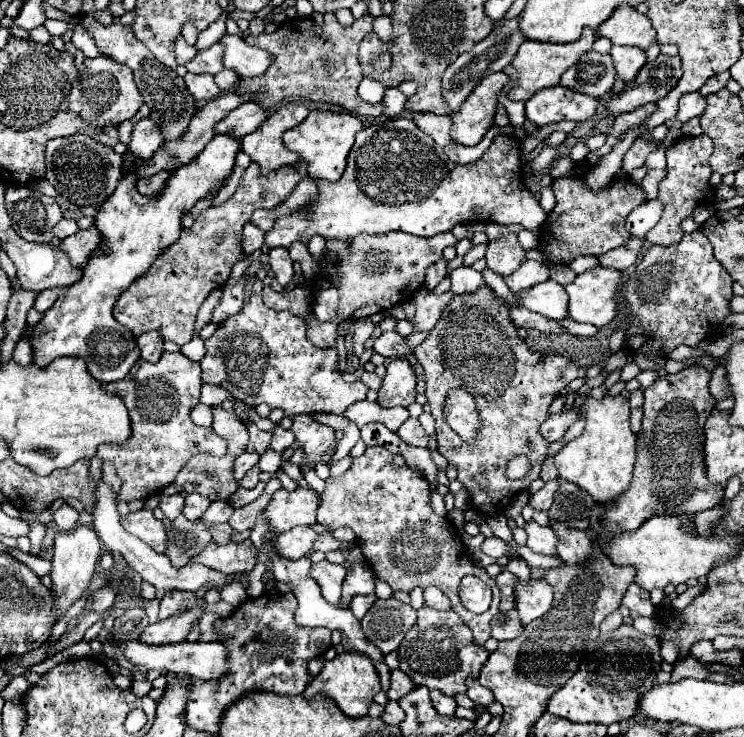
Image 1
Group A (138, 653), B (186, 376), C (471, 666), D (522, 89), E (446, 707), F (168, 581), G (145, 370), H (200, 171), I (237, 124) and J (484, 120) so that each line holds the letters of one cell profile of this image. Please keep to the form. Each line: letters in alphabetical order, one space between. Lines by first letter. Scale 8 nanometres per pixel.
A
B G
C
D
E
F
H
I
J

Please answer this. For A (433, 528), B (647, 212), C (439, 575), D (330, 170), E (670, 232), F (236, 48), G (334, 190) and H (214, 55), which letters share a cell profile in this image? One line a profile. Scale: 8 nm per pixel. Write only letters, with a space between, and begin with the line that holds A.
A C
B
D
E
F
G
H

